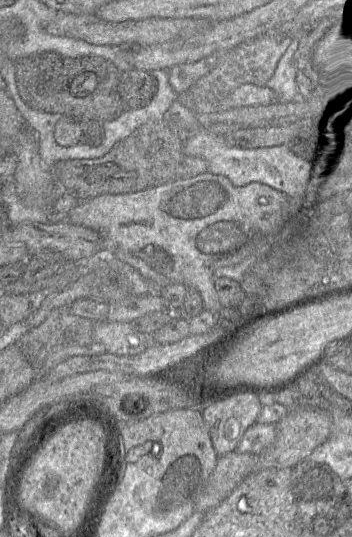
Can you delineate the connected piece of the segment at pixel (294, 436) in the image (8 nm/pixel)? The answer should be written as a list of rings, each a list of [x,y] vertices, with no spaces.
[[[269,403],[263,406],[256,423],[275,425],[276,428],[274,442],[257,455],[257,470],[290,469],[300,461],[307,459],[314,449],[329,438],[332,419],[325,411],[289,410],[281,404]]]

